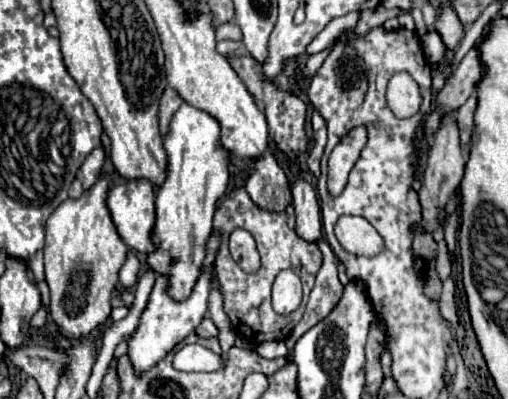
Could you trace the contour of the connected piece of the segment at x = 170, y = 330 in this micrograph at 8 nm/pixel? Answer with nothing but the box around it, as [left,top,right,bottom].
[128,234,218,376]

